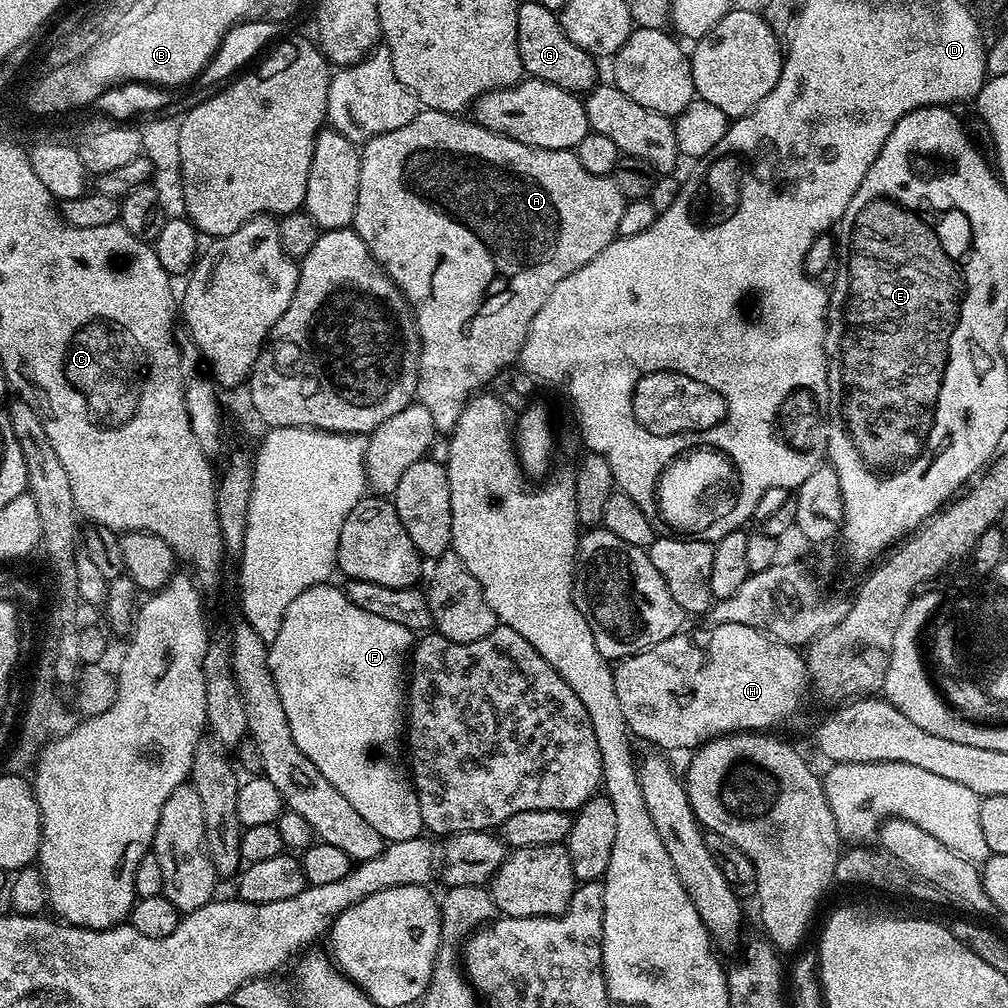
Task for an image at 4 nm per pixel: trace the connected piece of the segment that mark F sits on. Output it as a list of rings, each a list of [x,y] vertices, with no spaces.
[[[335,583],[316,584],[310,590],[302,590],[290,607],[286,609],[286,618],[282,618],[282,630],[278,630],[278,638],[274,638],[268,644],[268,665],[274,678],[274,686],[278,686],[278,698],[282,698],[282,710],[286,710],[286,722],[290,722],[290,734],[294,734],[294,742],[298,742],[298,750],[322,770],[322,778],[378,830],[378,834],[384,837],[385,841],[405,840],[421,835],[425,831],[422,822],[422,810],[418,806],[416,789],[412,787],[410,772],[407,767],[400,765],[402,760],[402,737],[406,732],[406,665],[410,660],[410,653],[414,647],[414,634],[406,626],[398,626],[398,622],[390,622],[386,618],[378,618],[375,614],[369,614],[354,606],[350,598],[346,598],[343,587]]]

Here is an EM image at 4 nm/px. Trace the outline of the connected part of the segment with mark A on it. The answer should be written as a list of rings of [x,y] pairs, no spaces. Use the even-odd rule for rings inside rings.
[[[420,110],[413,120],[406,122],[399,130],[390,130],[381,136],[373,136],[363,145],[360,152],[360,177],[358,178],[358,206],[352,219],[351,227],[366,242],[372,257],[384,268],[384,273],[400,288],[400,293],[408,300],[408,306],[416,321],[416,332],[420,335],[420,361],[416,382],[416,400],[426,406],[430,418],[434,418],[437,433],[451,433],[458,422],[462,410],[481,391],[483,386],[491,385],[493,376],[504,368],[511,368],[520,359],[520,351],[524,349],[526,334],[530,330],[530,322],[534,322],[534,314],[542,310],[546,298],[550,298],[550,290],[562,282],[562,278],[570,278],[574,270],[586,266],[612,240],[617,239],[618,222],[622,219],[622,210],[626,203],[622,190],[613,182],[611,176],[590,174],[590,170],[578,162],[572,150],[542,150],[538,146],[526,146],[522,142],[514,142],[514,138],[499,136],[496,132],[486,130],[481,124],[471,119],[450,112],[433,112]]]

